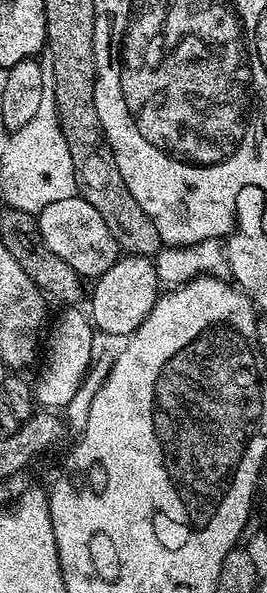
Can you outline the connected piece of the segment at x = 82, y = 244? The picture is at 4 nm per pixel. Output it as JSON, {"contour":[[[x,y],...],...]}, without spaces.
{"contour":[[[81,196],[47,204],[35,219],[41,241],[47,251],[69,264],[69,268],[79,273],[80,279],[100,278],[121,257],[117,240],[113,240],[113,232],[109,232],[105,220],[101,220],[101,215],[97,213],[97,208],[93,208],[93,204],[89,204]]]}

